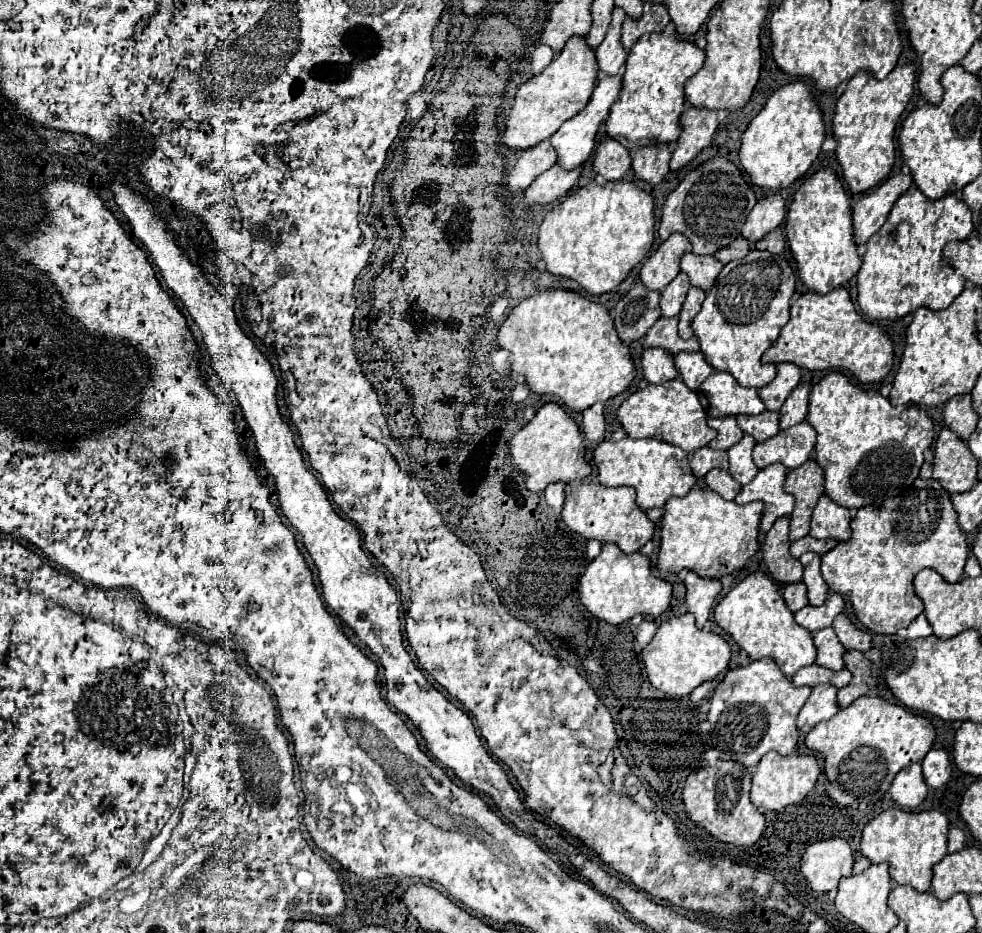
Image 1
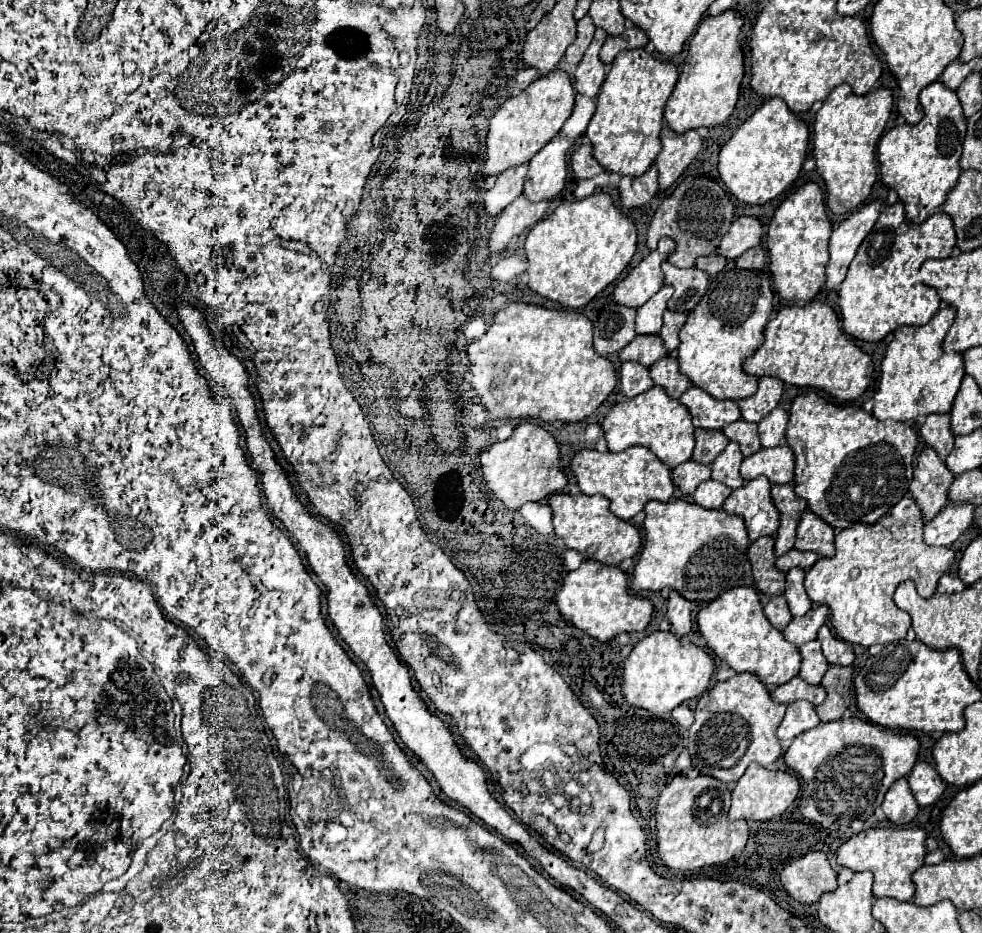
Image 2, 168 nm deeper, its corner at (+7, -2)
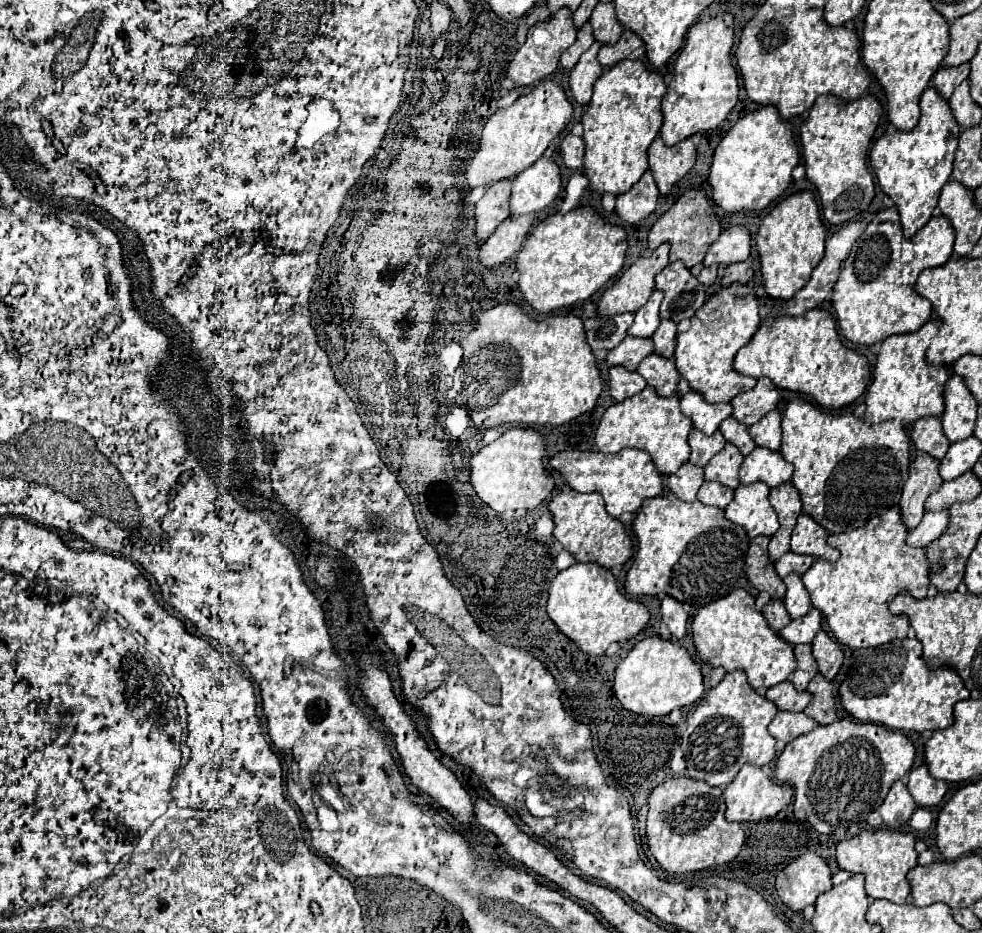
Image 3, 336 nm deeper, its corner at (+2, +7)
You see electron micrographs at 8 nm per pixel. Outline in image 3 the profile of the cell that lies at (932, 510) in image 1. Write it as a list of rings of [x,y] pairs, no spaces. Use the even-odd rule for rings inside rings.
[[[892,507],[884,515],[872,517],[860,529],[830,535],[828,543],[840,551],[840,559],[836,563],[816,559],[802,575],[802,583],[812,597],[812,607],[826,615],[830,631],[840,643],[852,649],[878,647],[908,635],[908,617],[890,613],[888,605],[904,589],[922,599],[928,595],[930,587],[930,563],[926,559],[926,547],[906,545],[908,533],[910,529],[902,519],[900,507]]]

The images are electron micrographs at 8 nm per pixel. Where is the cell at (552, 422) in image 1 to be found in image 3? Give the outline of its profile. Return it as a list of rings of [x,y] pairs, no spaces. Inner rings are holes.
[[[512,427],[472,457],[470,483],[478,497],[496,513],[508,509],[534,509],[556,489],[554,477],[544,467],[544,455],[546,443],[538,431],[530,427]]]

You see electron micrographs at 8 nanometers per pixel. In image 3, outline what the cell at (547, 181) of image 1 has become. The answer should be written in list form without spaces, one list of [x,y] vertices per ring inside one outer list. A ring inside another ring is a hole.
[[[534,213],[518,215],[504,219],[498,229],[488,237],[488,241],[480,247],[480,263],[484,267],[498,267],[506,259],[510,259],[516,251],[520,251],[530,227],[534,225]]]

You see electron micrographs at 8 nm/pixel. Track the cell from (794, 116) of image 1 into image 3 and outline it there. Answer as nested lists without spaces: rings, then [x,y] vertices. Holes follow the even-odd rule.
[[[774,105],[760,107],[744,115],[716,147],[708,177],[712,199],[728,213],[760,211],[786,191],[798,163],[800,151],[792,123],[782,119]]]

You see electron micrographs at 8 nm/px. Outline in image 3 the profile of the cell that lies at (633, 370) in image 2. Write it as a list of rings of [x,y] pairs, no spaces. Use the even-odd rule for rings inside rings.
[[[616,365],[616,367],[610,367],[608,387],[610,387],[610,395],[616,401],[624,401],[626,397],[632,397],[638,391],[642,391],[646,387],[646,381],[638,371],[628,371],[626,367]]]

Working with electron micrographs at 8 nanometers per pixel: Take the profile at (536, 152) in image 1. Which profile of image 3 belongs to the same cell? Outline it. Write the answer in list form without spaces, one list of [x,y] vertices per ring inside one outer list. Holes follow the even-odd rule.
[[[502,179],[490,185],[488,193],[476,203],[476,239],[484,243],[502,219],[510,215],[512,179]]]

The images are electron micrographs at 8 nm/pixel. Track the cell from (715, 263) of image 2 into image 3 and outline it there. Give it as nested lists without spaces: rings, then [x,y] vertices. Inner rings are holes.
[[[698,263],[698,265],[694,265],[694,269],[690,269],[696,277],[698,277],[698,281],[702,281],[704,285],[712,285],[714,281],[716,281],[716,277],[718,277],[718,265],[710,265],[710,267],[706,267],[704,263]]]

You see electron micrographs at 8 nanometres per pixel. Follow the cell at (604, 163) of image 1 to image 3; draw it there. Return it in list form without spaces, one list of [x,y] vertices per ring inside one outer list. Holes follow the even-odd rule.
[[[566,135],[562,139],[562,143],[560,143],[560,149],[562,149],[562,155],[564,155],[566,167],[570,167],[574,171],[582,171],[584,169],[584,151],[586,151],[586,145],[584,145],[582,137]]]

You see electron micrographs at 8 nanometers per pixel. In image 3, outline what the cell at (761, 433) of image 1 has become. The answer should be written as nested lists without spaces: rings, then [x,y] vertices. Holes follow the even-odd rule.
[[[734,417],[724,419],[722,425],[720,425],[720,431],[722,431],[722,435],[726,437],[726,441],[734,443],[734,445],[740,449],[742,455],[748,455],[748,453],[756,447],[756,443],[752,441],[752,437],[750,437],[750,433],[748,433],[748,427],[746,427],[744,423],[736,421]]]

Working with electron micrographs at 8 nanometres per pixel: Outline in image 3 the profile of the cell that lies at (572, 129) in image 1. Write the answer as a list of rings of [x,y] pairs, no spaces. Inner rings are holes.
[[[542,155],[530,169],[522,171],[514,179],[512,197],[510,197],[510,213],[526,215],[538,213],[548,207],[562,187],[560,167],[550,155]]]

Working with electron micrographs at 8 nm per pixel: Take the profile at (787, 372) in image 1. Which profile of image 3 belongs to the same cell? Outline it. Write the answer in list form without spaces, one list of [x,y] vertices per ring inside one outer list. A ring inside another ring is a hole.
[[[762,377],[758,379],[756,387],[750,391],[740,393],[738,397],[732,399],[732,407],[734,407],[734,417],[744,423],[744,425],[754,425],[762,415],[770,413],[772,409],[776,409],[780,399],[780,391],[776,389],[776,385],[768,379]]]

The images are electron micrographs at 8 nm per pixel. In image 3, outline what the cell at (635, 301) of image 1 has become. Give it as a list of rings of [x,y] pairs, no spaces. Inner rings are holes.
[[[624,313],[624,315],[615,315],[613,317],[590,317],[584,321],[584,329],[588,333],[588,343],[594,351],[600,349],[614,349],[626,335],[628,327],[632,325],[634,315]]]

